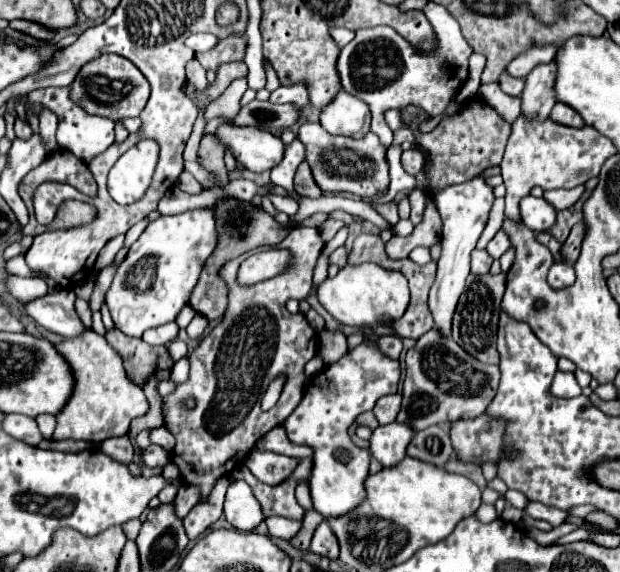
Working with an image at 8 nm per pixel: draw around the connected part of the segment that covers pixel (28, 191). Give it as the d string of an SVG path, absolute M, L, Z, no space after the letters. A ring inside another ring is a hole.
M56 149L56 151L48 153L44 163L40 163L36 169L32 169L20 185L20 197L24 197L24 203L30 211L30 223L26 225L24 233L32 235L32 237L46 231L46 229L40 229L38 221L34 219L34 207L32 207L32 193L44 181L68 183L86 195L96 195L96 181L92 177L88 165L84 165L76 155L68 153L66 149Z

